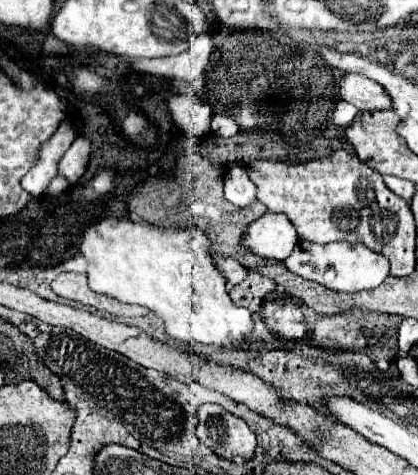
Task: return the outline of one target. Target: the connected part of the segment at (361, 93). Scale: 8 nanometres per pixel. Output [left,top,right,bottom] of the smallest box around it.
[336,74,392,110]

